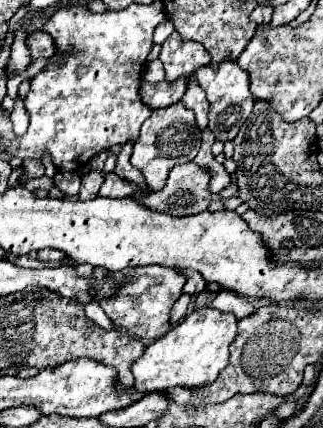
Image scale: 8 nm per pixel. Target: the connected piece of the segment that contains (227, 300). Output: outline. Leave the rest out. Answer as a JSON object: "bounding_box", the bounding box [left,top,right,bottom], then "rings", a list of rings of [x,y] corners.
{"bounding_box":[211,290,253,318],"rings":[[[221,290],[215,296],[211,306],[219,308],[219,310],[225,310],[225,312],[233,312],[239,318],[245,318],[245,316],[249,316],[253,312],[253,306],[251,306],[251,302],[247,298],[243,298],[239,294],[233,294],[229,290]]]}

